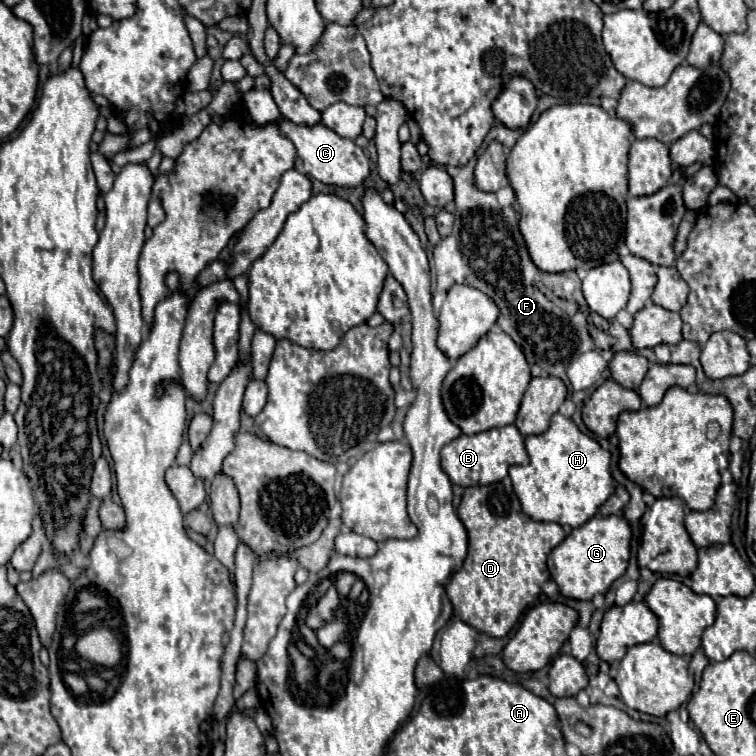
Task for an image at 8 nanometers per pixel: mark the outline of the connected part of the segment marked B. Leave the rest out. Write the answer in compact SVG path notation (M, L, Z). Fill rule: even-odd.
M512 424L504 428L492 428L474 436L462 434L442 448L442 470L448 474L452 484L464 488L500 482L508 476L508 468L512 464L528 464L528 460L530 458L524 448L524 436Z

